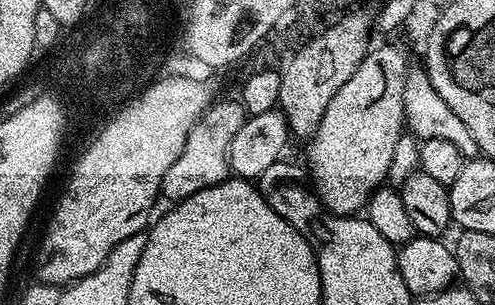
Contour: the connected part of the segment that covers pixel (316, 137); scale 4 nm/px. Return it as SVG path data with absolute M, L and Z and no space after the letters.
M396 46L369 49L354 76L326 104L318 128L306 142L306 166L314 193L328 213L355 215L367 207L368 197L385 185L394 148L406 130L404 81L409 65Z

